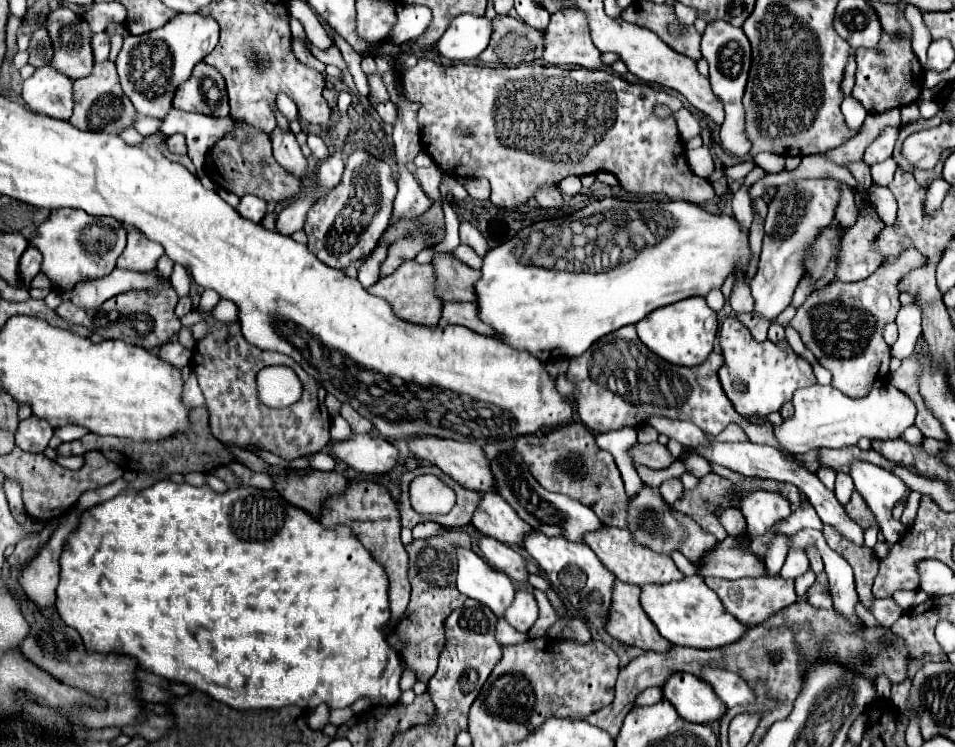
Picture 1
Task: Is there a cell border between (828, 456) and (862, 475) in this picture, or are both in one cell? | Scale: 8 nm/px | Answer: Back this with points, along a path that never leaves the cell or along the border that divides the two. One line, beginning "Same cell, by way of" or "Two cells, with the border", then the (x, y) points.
Two cells, with the border (849, 473), (851, 465), (855, 461), (864, 461), (873, 465), (878, 465), (883, 469), (892, 470)

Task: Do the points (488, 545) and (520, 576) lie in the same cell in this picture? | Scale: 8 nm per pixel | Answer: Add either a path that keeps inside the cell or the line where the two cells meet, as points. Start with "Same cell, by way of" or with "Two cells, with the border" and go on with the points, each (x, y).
Same cell, by way of (517, 574)

